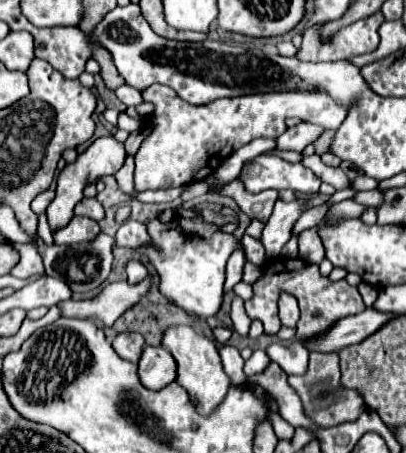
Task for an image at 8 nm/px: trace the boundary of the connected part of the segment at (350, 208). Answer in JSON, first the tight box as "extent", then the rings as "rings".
{"extent":[326,200,368,220],"rings":[[[344,200],[344,202],[338,202],[338,204],[334,204],[334,206],[328,210],[326,218],[328,218],[328,220],[360,218],[360,216],[364,214],[364,210],[366,210],[366,208],[368,208],[368,206],[360,206],[360,204],[356,204],[354,200]]]}

